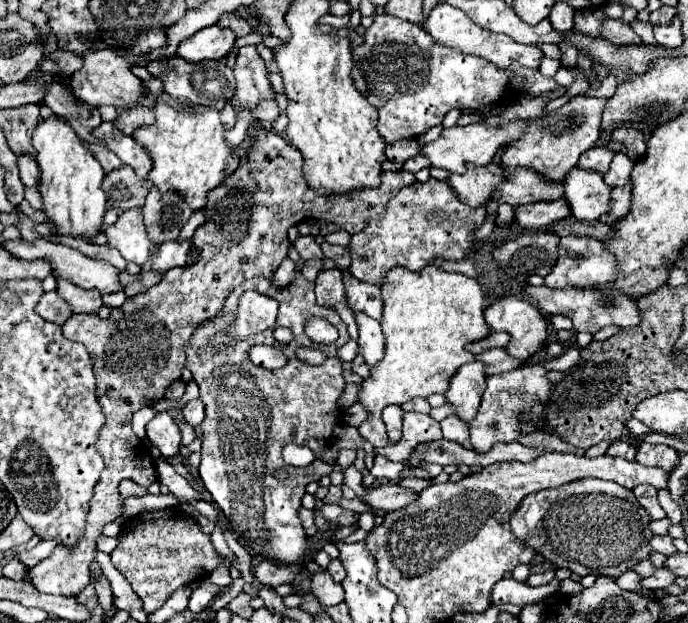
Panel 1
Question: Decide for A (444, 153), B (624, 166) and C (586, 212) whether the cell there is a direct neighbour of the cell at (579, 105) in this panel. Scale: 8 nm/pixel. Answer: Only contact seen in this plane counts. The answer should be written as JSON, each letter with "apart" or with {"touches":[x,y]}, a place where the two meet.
{"A":{"touches":[522,135]},"B":"apart","C":{"touches":[569,171]}}

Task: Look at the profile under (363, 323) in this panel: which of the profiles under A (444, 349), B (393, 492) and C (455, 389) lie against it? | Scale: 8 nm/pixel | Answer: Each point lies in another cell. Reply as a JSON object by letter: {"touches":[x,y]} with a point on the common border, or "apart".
{"A":{"touches":[384,345]},"B":"apart","C":"apart"}

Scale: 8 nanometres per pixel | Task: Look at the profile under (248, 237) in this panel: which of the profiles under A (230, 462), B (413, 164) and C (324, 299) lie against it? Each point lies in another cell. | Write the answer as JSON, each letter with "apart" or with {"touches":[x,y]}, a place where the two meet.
{"A":{"touches":[191,336]},"B":{"touches":[408,171]},"C":"apart"}

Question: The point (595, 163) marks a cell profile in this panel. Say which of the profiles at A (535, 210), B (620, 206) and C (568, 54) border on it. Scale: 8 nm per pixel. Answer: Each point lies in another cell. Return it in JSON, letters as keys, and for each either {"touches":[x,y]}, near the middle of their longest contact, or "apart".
{"A":"apart","B":"apart","C":"apart"}

